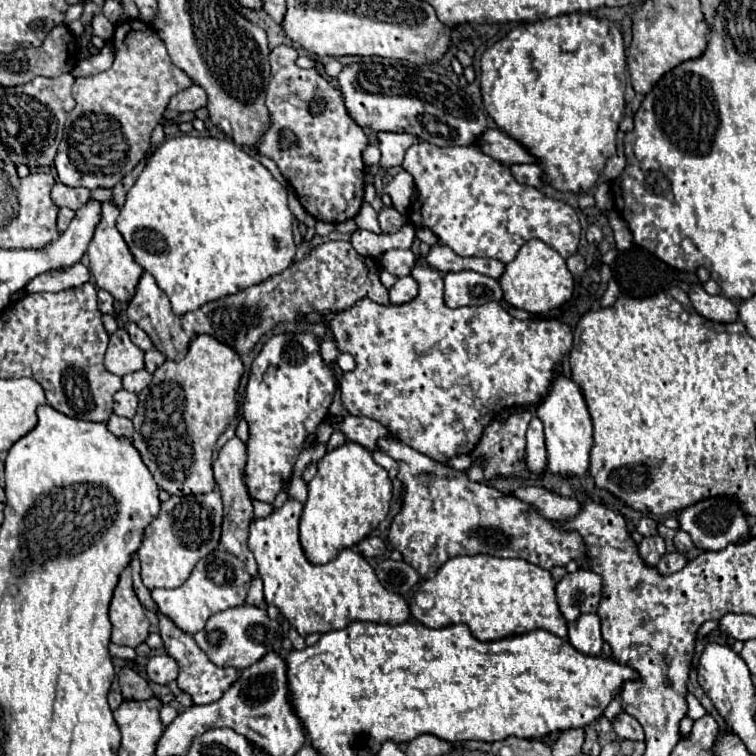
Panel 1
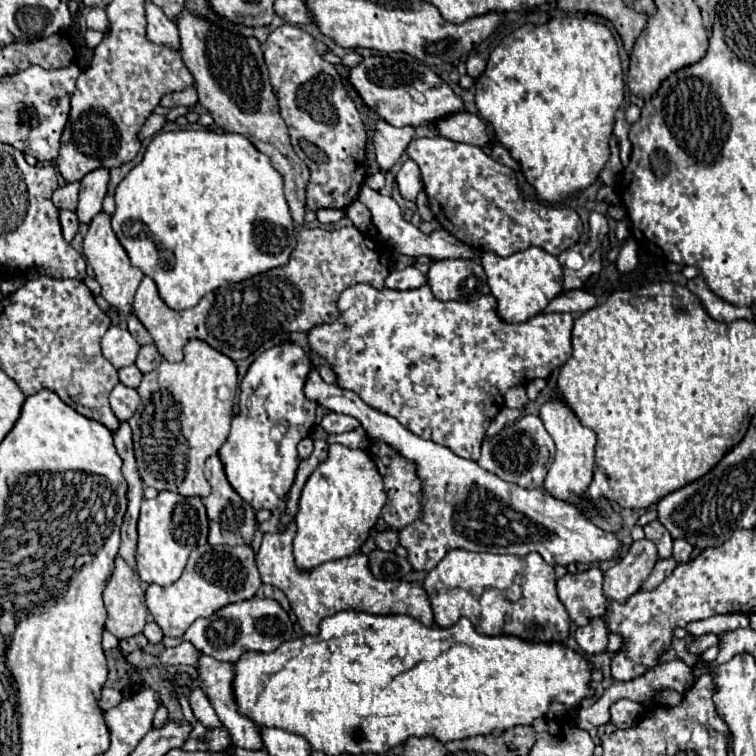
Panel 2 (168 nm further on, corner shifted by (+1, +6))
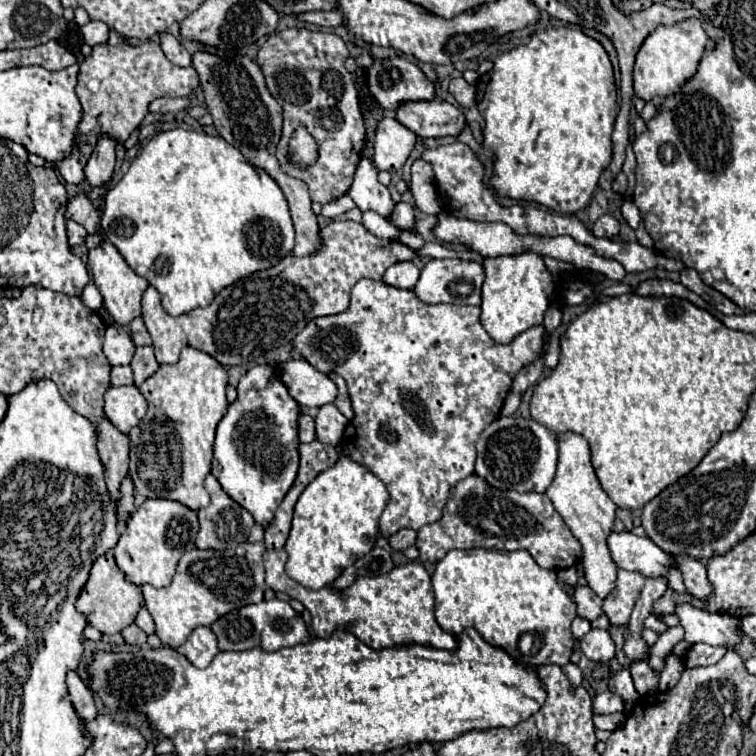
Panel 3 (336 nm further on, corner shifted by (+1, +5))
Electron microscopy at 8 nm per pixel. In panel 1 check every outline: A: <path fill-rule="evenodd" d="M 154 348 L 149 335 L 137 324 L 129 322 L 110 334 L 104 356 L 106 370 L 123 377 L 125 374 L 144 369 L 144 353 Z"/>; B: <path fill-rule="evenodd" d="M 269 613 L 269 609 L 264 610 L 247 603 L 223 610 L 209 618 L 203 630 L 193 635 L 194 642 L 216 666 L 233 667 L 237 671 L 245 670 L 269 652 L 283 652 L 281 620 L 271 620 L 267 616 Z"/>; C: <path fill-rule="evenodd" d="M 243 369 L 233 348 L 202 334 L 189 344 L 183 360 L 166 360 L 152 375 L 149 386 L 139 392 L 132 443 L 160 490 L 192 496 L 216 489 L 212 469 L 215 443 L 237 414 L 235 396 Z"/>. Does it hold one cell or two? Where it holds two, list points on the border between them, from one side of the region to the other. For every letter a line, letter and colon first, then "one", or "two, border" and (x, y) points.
A: two, border (125, 328), (129, 339), (143, 353)
B: one
C: one

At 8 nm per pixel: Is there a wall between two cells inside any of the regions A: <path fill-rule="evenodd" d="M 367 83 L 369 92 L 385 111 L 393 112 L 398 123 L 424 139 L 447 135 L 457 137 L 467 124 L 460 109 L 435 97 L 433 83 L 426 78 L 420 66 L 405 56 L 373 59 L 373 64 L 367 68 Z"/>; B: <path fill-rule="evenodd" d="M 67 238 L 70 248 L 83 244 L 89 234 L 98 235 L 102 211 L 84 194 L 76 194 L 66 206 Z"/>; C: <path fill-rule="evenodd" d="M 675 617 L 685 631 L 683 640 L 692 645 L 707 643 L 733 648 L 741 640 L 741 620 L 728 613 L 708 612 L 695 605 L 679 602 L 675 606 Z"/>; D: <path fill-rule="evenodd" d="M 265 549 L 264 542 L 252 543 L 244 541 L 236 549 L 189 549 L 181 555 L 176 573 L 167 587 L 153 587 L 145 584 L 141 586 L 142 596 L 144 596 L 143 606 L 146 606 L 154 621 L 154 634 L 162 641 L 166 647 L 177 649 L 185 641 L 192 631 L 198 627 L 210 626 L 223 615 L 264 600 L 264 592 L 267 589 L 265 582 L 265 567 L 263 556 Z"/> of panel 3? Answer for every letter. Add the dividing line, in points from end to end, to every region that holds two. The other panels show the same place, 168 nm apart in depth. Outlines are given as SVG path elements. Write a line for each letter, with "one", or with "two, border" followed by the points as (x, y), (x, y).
A: two, border (435, 98), (429, 100), (405, 100), (392, 111)
B: two, border (67, 220), (75, 220), (89, 233)
C: one
D: one

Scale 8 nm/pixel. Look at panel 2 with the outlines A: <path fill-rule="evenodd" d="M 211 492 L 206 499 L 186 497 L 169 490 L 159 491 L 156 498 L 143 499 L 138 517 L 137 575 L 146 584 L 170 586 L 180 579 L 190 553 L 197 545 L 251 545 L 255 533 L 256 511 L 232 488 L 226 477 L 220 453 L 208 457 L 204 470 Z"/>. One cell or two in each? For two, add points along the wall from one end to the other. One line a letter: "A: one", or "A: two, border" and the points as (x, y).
A: two, border (203, 499), (208, 520), (207, 542)

